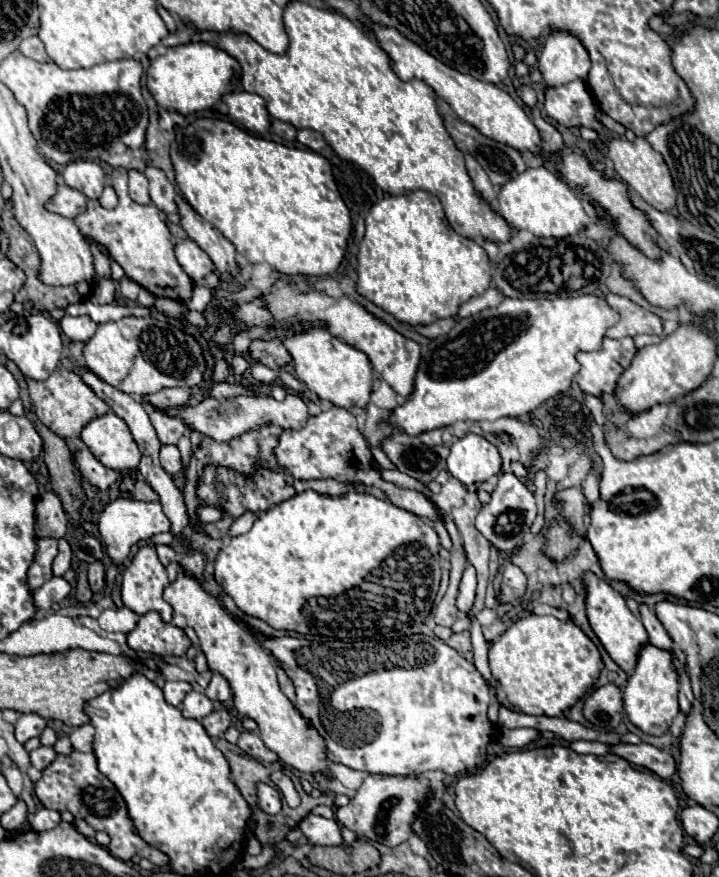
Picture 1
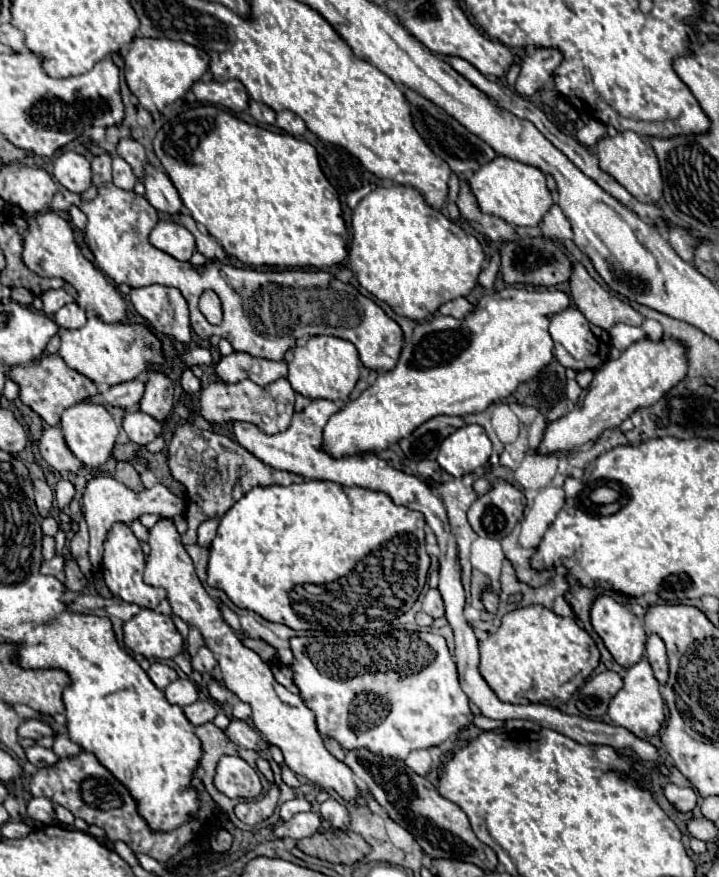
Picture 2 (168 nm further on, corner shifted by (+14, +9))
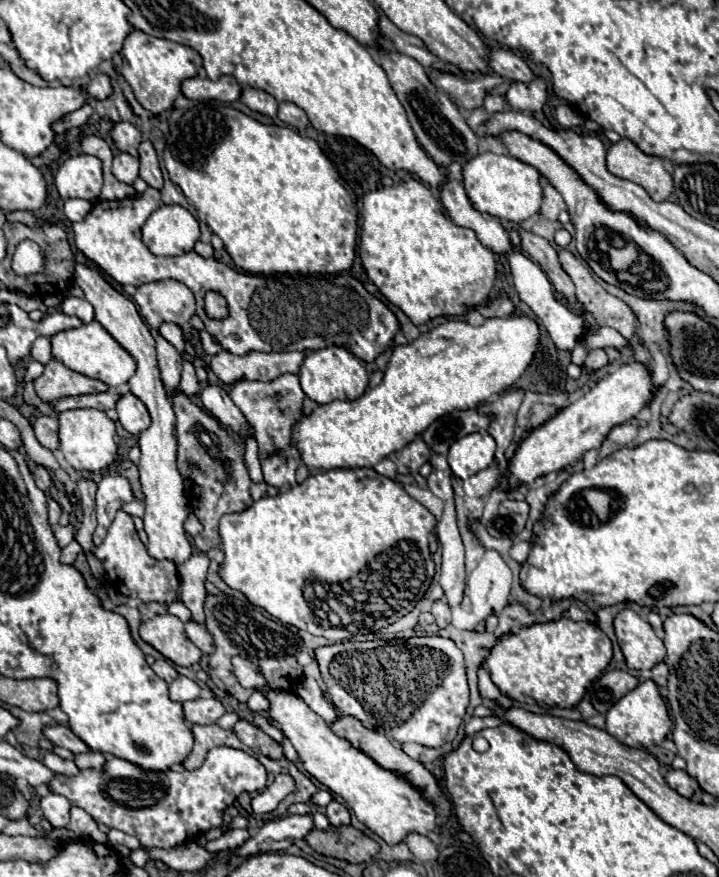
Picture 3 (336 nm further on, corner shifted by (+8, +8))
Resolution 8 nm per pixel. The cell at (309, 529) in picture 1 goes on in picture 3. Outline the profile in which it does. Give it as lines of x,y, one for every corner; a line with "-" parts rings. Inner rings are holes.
332,469
332,471
326,471
322,475
308,477
304,483
292,487
286,493
280,493
276,497
262,497
260,501
256,501
254,505
250,505
242,513
224,515
220,519
224,561
220,565
218,575
222,577
222,581
228,587
244,593
252,605
262,607
264,611
268,611
272,617
280,619
282,623
294,625
294,627
304,629
312,635
322,635
328,641
336,643
342,639
350,639
352,635
358,635
358,633
366,633
366,631
376,633
376,631
388,627
390,623
402,619
404,615
408,615
416,607
416,603
424,597
424,593
428,591
432,577
434,577
434,561
432,561
432,555
428,549
428,535
434,527
436,527
434,515
424,505
414,501
392,479
378,475
374,469

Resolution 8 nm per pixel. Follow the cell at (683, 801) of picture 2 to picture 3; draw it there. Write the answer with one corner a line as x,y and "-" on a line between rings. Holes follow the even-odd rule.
670,769
670,771
666,773
666,783
668,783
674,791
678,791
682,797
692,799
692,795
694,795
694,781
692,781
692,777
690,777
686,771

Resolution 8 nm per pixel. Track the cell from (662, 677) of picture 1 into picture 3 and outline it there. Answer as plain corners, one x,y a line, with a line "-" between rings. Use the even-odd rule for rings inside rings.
644,679
638,683
636,689
626,693
618,703
610,707
606,713
606,731
622,741
624,745
636,747
636,749
646,749
650,745
660,745
666,735
672,729
672,721
668,715
668,707
664,699
658,693
658,685
652,679

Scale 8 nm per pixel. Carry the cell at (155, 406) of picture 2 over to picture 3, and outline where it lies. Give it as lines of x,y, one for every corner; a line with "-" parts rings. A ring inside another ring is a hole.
164,337
156,339
156,353
158,353
158,367
160,367
164,389
168,397
174,397
180,383
180,367
184,357

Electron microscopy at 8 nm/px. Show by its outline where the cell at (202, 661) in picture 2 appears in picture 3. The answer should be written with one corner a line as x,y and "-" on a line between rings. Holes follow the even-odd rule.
186,623
186,635
188,639
206,655
210,655
214,651
214,643
212,643
212,637
208,635
208,631
204,627
196,627
196,623

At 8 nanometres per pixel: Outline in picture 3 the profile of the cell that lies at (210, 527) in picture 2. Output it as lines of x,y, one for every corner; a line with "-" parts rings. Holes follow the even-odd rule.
208,553
192,555
178,567
180,577
180,601
190,609
194,623
204,623
204,601
206,601
206,569
208,569

